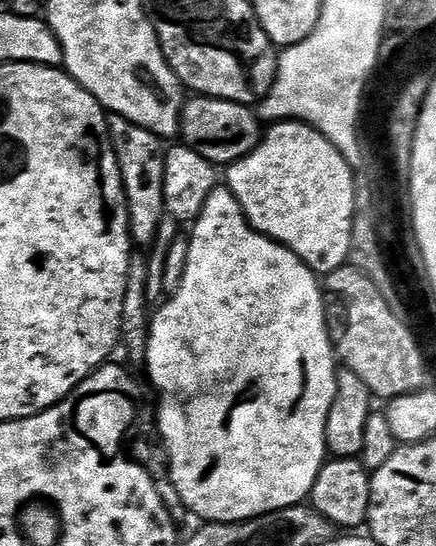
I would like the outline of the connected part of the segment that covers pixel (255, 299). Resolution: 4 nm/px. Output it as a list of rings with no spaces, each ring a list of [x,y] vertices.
[[[218,187],[210,195],[210,199],[206,199],[206,207],[202,207],[202,211],[191,226],[191,229],[190,255],[188,261],[186,261],[186,275],[182,277],[182,283],[181,286],[178,287],[178,291],[167,298],[168,302],[166,302],[157,313],[155,310],[154,316],[150,321],[150,337],[148,338],[146,366],[148,365],[153,387],[160,392],[160,423],[158,423],[158,430],[168,451],[169,469],[172,472],[173,483],[181,496],[182,503],[188,509],[189,514],[196,516],[197,513],[197,515],[201,517],[199,520],[204,523],[215,523],[218,521],[249,521],[250,519],[261,517],[267,513],[276,513],[279,509],[289,509],[291,505],[299,505],[307,502],[309,498],[311,498],[312,488],[318,479],[318,475],[322,471],[324,462],[329,456],[328,420],[330,419],[330,407],[334,403],[338,357],[334,352],[334,337],[328,334],[328,313],[324,310],[325,290],[322,288],[322,285],[322,290],[320,290],[320,285],[316,282],[319,281],[317,274],[313,273],[308,266],[304,265],[302,259],[298,259],[298,255],[291,253],[285,245],[279,245],[277,241],[272,241],[268,237],[263,237],[258,230],[252,228],[252,224],[246,219],[242,207],[238,203],[238,199],[227,187]]]

